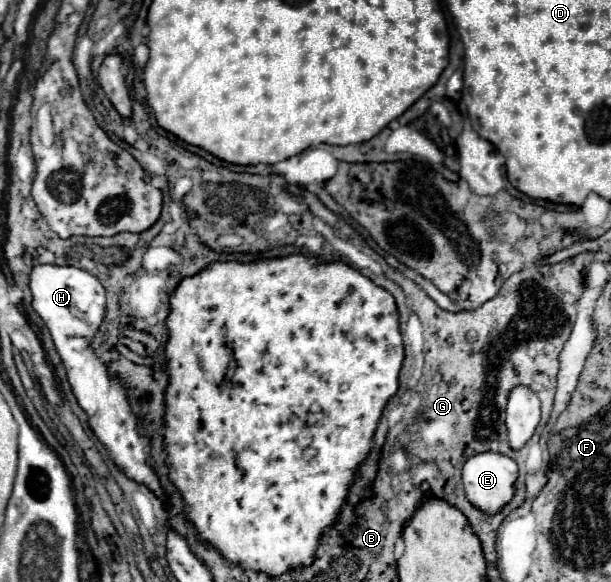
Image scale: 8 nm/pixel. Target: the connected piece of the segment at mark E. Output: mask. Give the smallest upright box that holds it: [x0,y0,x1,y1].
[462,452,518,514]

